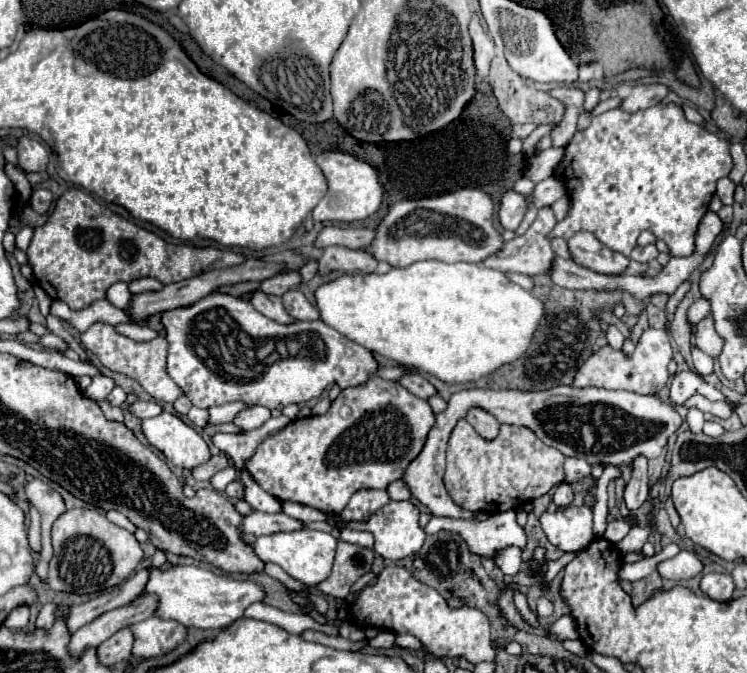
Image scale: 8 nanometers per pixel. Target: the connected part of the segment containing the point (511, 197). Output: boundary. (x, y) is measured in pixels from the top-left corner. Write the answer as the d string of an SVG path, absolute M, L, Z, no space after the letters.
M514 190L506 192L502 196L502 202L500 202L500 212L498 212L498 218L500 218L500 224L506 228L506 230L516 230L522 222L526 214L526 198L516 194Z

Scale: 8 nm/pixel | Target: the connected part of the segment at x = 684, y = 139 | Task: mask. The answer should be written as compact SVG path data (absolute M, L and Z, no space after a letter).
M656 104L636 114L622 112L620 108L608 110L592 118L590 126L584 132L576 132L566 146L566 156L556 170L556 176L564 180L572 198L572 208L568 216L554 226L550 238L570 238L580 230L586 230L610 250L630 256L638 234L650 230L668 244L672 256L690 256L694 252L696 228L708 212L716 182L718 178L728 176L730 170L730 144L710 134L706 128L688 122L680 104Z

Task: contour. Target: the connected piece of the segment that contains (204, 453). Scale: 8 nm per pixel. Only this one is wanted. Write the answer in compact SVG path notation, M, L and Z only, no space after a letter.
M170 412L142 420L142 432L146 440L158 448L174 466L190 470L210 458L210 450L204 438Z

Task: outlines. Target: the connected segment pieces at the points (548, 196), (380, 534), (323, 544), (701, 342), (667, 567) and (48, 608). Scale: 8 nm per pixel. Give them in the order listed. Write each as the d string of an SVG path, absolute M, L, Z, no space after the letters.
M550 176L550 178L546 178L546 180L542 180L542 182L536 184L534 204L536 204L536 208L550 206L558 198L562 198L562 196L566 196L566 188L562 188L562 182L556 176Z
M404 500L404 502L390 502L384 508L380 508L370 520L366 520L366 522L352 522L348 526L354 528L354 530L368 530L368 532L372 532L374 538L376 538L374 550L382 558L402 560L402 558L406 558L410 554L416 554L422 548L422 544L424 544L426 534L420 528L418 518L420 518L418 508L410 500Z
M308 528L260 536L254 542L254 552L260 560L278 564L280 568L284 568L284 572L288 572L292 578L304 582L306 586L316 586L330 576L332 562L334 562L334 550L336 550L336 538L332 534L320 532L320 530L308 530Z
M702 318L702 320L698 322L696 346L698 346L702 352L710 354L710 356L720 356L722 346L724 346L724 340L722 340L722 336L718 336L712 318Z
M682 550L678 556L658 566L660 578L668 578L668 580L686 580L698 576L700 572L702 572L702 562L696 558L694 552L686 552L686 550Z
M56 604L42 606L42 610L38 614L38 620L36 620L36 626L38 628L50 628L54 624L54 614L56 614Z

